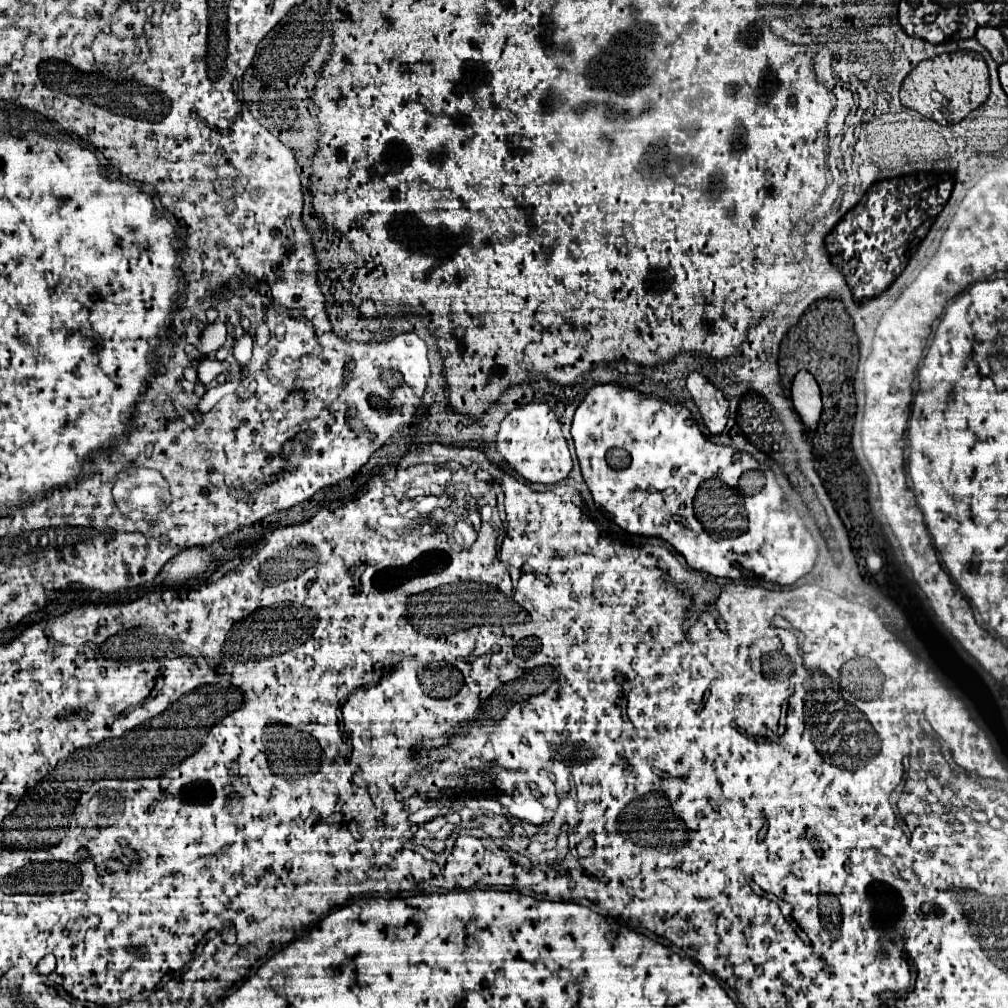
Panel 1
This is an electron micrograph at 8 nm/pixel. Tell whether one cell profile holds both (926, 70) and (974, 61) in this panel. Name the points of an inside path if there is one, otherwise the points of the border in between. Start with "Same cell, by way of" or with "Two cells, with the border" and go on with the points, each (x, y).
Same cell, by way of (935, 76), (959, 81), (970, 70)

